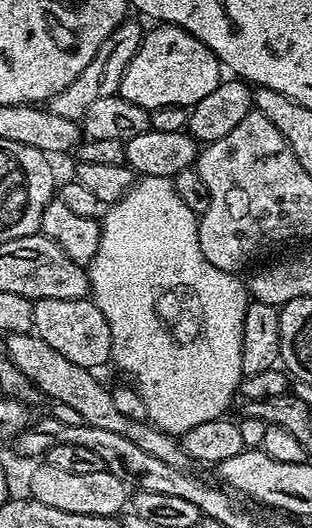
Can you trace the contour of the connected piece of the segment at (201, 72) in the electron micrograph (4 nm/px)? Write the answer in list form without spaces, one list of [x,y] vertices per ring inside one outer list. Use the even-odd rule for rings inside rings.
[[[160,24],[145,31],[134,58],[130,58],[130,66],[122,74],[118,95],[149,110],[166,106],[188,108],[202,102],[210,90],[220,85],[221,79],[221,62],[204,43],[185,28]]]

